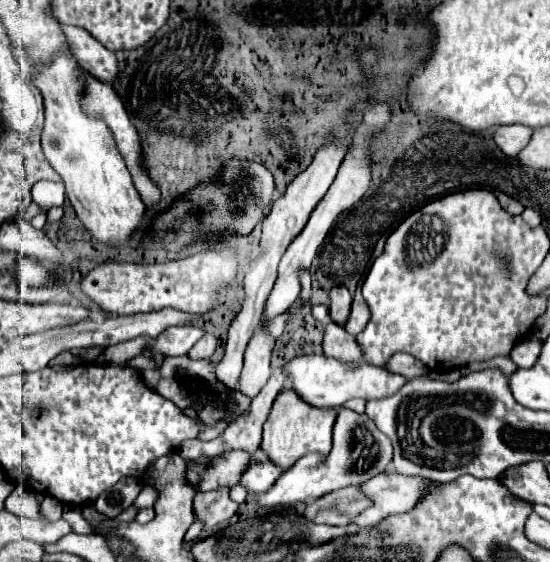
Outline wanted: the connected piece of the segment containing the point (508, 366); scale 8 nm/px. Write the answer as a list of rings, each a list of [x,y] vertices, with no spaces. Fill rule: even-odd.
[[[500,356],[500,358],[492,358],[492,360],[488,360],[488,368],[498,368],[498,370],[502,370],[502,374],[510,376],[518,366],[516,366],[510,358]]]

